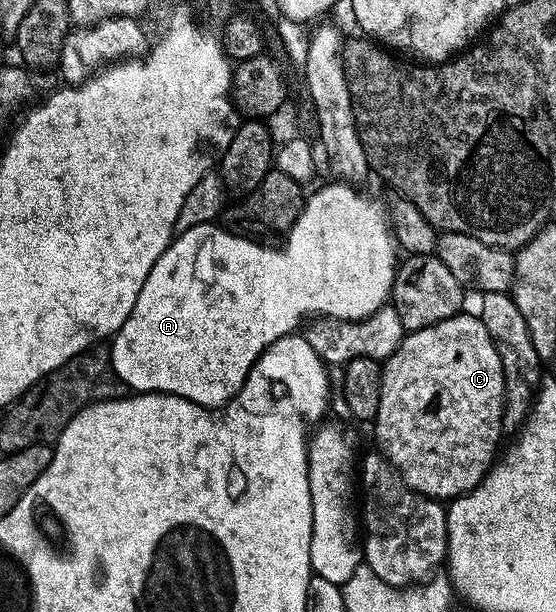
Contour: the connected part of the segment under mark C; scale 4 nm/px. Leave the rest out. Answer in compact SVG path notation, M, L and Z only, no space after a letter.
M468 312L456 314L454 318L443 320L434 326L428 326L422 330L406 333L401 346L394 354L383 362L381 371L381 395L379 396L379 412L375 419L377 426L377 442L380 453L387 459L390 467L395 471L402 483L413 493L422 498L434 500L452 500L481 485L485 475L489 473L498 457L497 445L501 442L501 426L505 422L505 377L503 376L503 364L499 360L499 352L482 324L480 317L473 318Z

